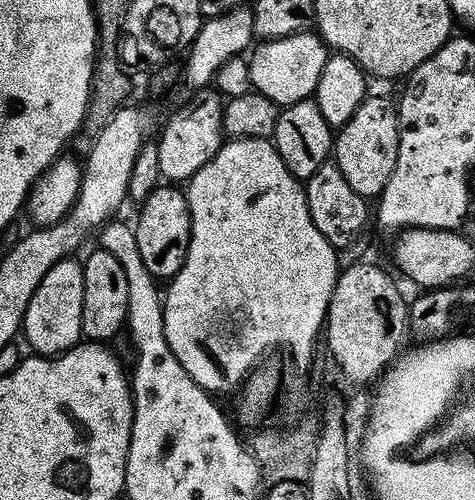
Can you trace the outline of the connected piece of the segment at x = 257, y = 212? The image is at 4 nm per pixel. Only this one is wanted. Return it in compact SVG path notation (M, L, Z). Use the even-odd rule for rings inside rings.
M228 139L220 146L218 153L214 153L214 157L210 161L206 161L206 165L202 165L202 169L198 169L198 173L194 173L194 177L188 180L186 194L192 218L190 245L182 269L172 276L167 284L166 294L163 296L164 332L166 341L170 345L174 357L178 357L182 369L186 369L186 373L190 373L190 377L194 377L194 381L201 389L213 396L221 397L220 395L226 394L227 391L235 392L248 378L249 371L265 358L263 355L267 351L274 350L275 347L285 347L286 350L293 351L298 357L296 359L300 361L307 360L312 355L318 343L316 338L319 335L321 338L322 328L328 318L330 297L338 274L338 266L336 267L338 251L337 248L330 246L326 237L322 237L322 233L318 233L314 221L310 221L310 209L306 205L304 196L304 183L294 178L290 169L286 169L286 165L271 139Z

